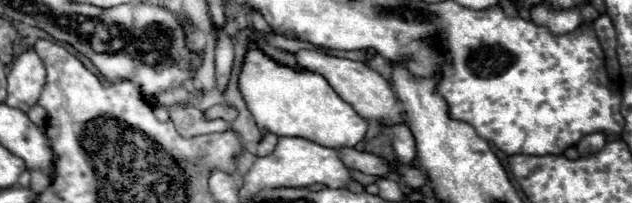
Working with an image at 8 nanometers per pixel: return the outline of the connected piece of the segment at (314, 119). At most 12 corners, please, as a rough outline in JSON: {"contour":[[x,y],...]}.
{"contour":[[250,44],[240,92],[258,128],[328,148],[364,138],[320,74]]}

